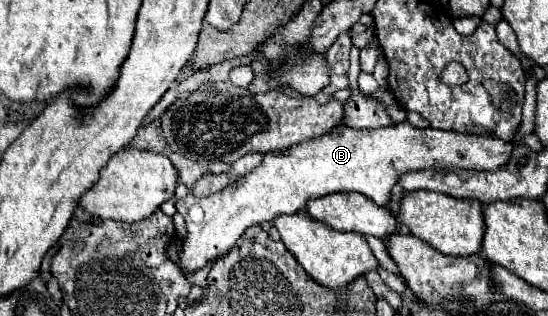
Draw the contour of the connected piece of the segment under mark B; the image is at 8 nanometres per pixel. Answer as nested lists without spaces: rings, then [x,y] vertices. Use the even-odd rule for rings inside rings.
[[[408,121],[390,125],[384,129],[346,129],[346,127],[336,127],[330,133],[304,141],[298,145],[292,145],[280,153],[266,153],[264,161],[250,171],[248,175],[240,177],[236,183],[228,185],[224,191],[210,195],[210,197],[194,197],[192,193],[184,199],[176,199],[176,209],[178,213],[186,219],[188,235],[184,237],[182,251],[178,255],[176,265],[182,269],[184,275],[190,275],[198,269],[202,269],[206,263],[212,263],[224,253],[230,253],[230,249],[236,245],[240,235],[250,229],[252,225],[260,225],[264,221],[272,223],[278,215],[284,213],[296,213],[304,207],[308,199],[314,197],[324,197],[328,193],[336,191],[358,191],[372,199],[376,205],[388,205],[390,191],[394,183],[400,179],[400,175],[410,173],[410,171],[424,171],[424,169],[476,169],[476,171],[496,171],[504,167],[504,163],[510,161],[512,151],[516,143],[514,141],[504,141],[492,135],[464,135],[456,131],[440,131],[440,129],[416,129]]]

